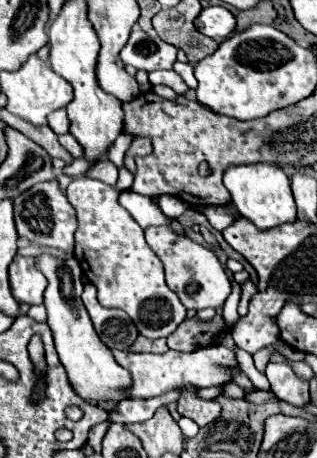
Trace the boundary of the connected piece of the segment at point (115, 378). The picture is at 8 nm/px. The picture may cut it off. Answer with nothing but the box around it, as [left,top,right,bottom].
[38,256,132,414]

